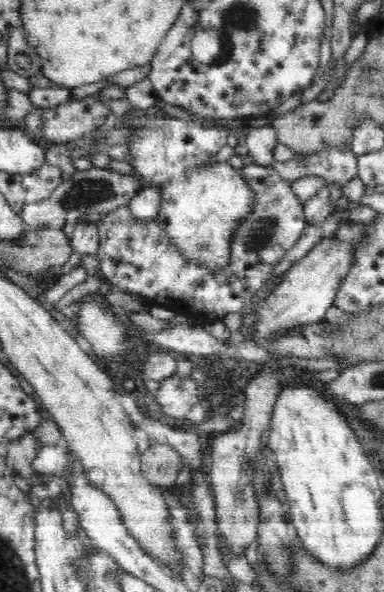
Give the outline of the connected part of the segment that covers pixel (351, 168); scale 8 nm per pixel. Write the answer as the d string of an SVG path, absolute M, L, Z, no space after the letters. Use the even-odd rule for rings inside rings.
M323 148L313 154L297 155L285 162L275 161L272 166L290 182L306 176L320 176L326 184L338 184L342 189L358 176L358 155L349 148Z

